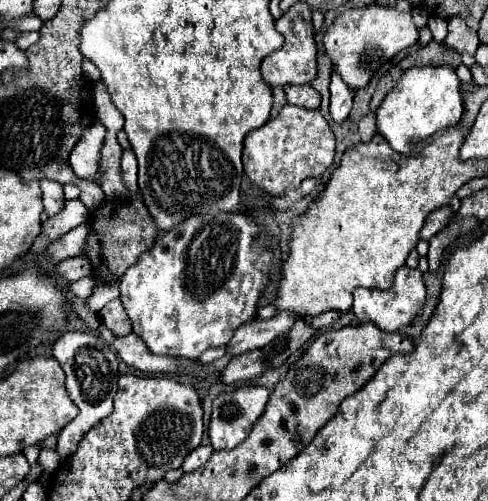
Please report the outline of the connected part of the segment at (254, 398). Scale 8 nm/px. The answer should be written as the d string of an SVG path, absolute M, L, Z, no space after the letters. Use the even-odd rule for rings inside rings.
M237 387L233 391L225 391L213 399L213 413L209 421L209 437L213 449L233 449L237 447L251 431L253 423L257 417L265 411L269 399L269 389L267 387Z

